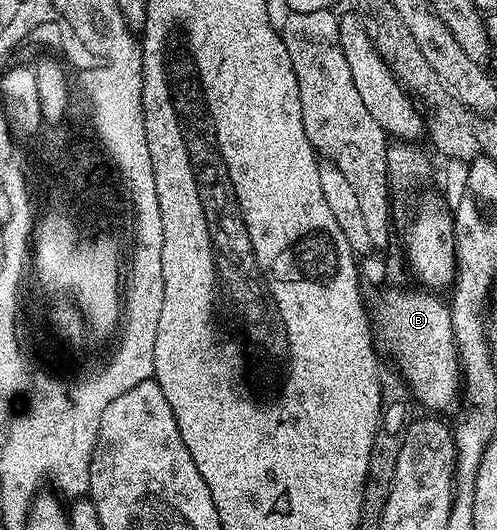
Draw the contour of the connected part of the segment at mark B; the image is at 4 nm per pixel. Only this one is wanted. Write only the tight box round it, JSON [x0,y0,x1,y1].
[374,290,460,413]

